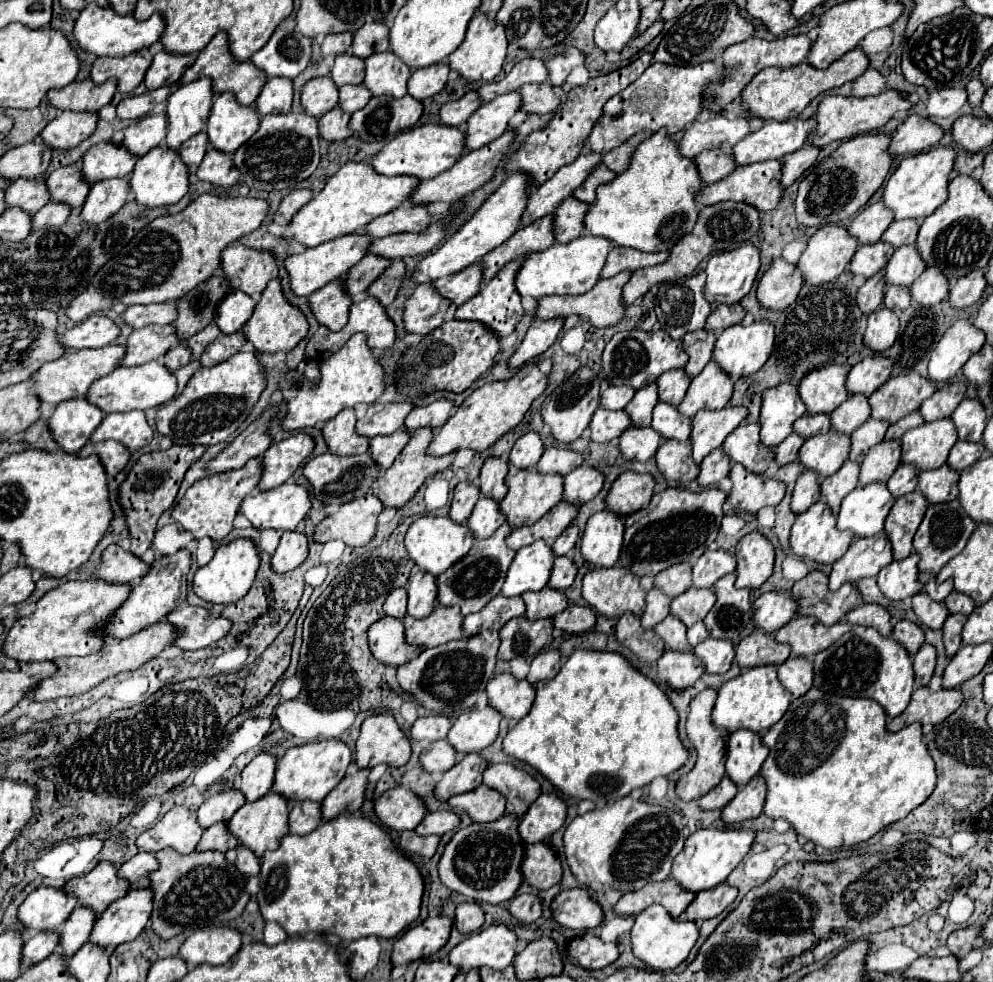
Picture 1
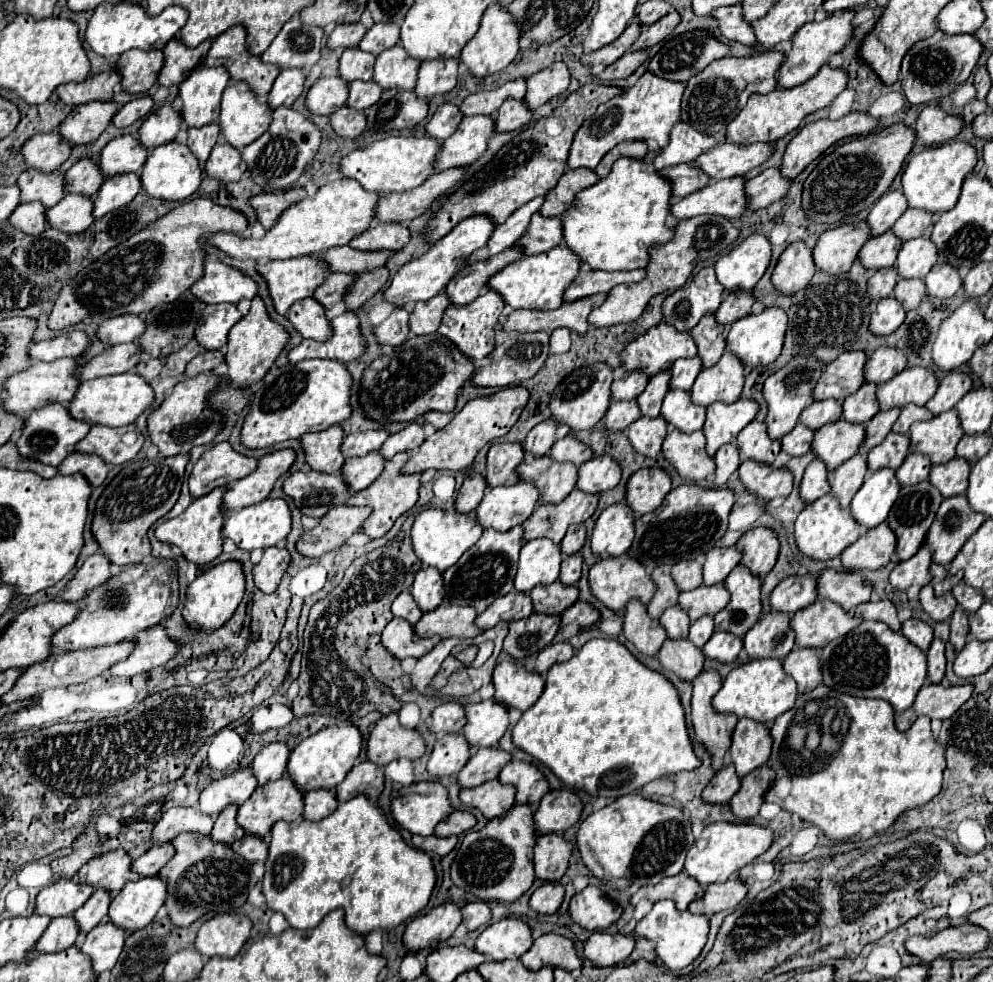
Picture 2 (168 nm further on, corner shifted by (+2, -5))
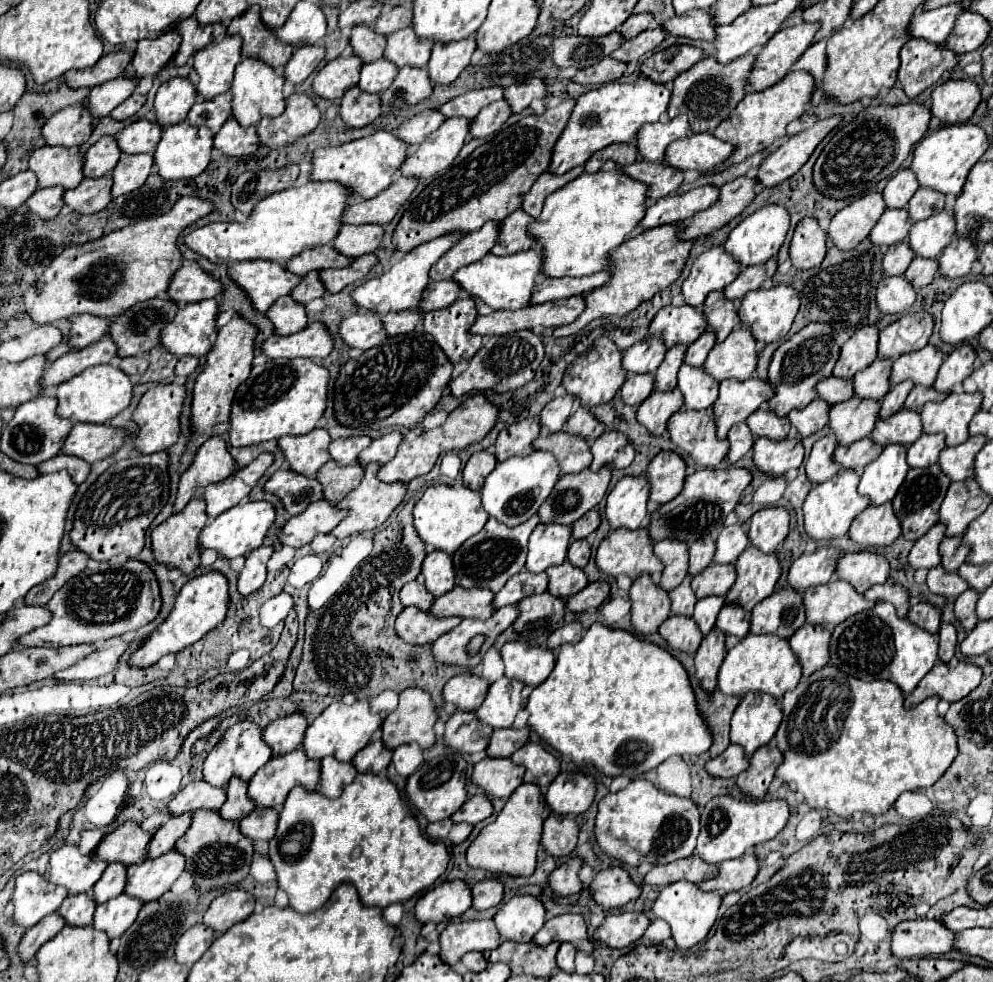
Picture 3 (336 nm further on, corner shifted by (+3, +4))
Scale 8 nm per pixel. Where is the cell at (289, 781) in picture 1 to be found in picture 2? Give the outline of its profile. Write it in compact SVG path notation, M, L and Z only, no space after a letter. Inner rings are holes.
M354 724L328 726L308 736L292 750L286 774L294 778L294 782L298 782L298 786L302 786L304 792L316 788L336 788L354 766L360 750L362 750L362 732L358 726Z

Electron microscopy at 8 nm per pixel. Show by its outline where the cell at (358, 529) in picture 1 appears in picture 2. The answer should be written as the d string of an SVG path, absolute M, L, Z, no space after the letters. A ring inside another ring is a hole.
M334 506L322 518L320 524L312 530L306 530L298 542L296 550L302 556L322 556L330 550L340 548L354 532L360 530L362 522L370 516L370 508L356 506Z

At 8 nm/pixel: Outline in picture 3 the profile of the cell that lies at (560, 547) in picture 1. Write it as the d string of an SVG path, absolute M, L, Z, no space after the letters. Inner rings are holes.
M591 509L585 513L581 519L577 519L571 529L573 529L573 539L585 539L589 533L593 533L599 527L599 513L597 509Z

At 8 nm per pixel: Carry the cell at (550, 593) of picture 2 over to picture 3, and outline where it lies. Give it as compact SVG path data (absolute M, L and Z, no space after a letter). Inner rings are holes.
M565 561L557 567L549 567L545 573L549 577L547 591L559 599L567 599L567 597L579 593L589 583L583 569L573 567L569 561Z

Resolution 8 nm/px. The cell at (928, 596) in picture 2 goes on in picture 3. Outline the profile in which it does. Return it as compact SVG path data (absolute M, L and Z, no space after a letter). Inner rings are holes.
M941 565L933 567L929 571L929 575L927 575L927 587L929 587L931 593L943 595L943 597L957 597L965 589L969 589L969 585L957 573L943 571Z

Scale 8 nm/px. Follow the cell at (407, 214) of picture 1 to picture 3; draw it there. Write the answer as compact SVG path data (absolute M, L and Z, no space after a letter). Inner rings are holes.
M365 223L365 225L345 225L337 239L333 241L333 247L347 255L347 257L361 257L365 253L373 253L383 237L383 227Z

